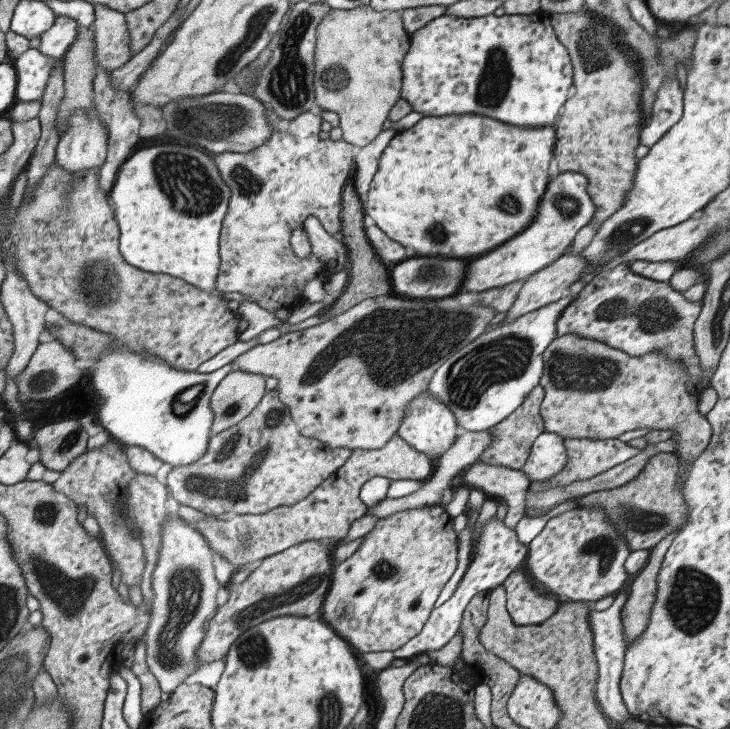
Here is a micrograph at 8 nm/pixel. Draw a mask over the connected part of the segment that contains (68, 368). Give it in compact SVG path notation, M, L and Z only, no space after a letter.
M55 339L48 343L39 344L32 359L28 362L28 366L17 376L16 384L20 396L26 400L34 400L34 402L48 400L48 398L52 400L52 398L59 398L69 388L76 386L83 375L85 373L76 367L74 354L64 348L58 339Z

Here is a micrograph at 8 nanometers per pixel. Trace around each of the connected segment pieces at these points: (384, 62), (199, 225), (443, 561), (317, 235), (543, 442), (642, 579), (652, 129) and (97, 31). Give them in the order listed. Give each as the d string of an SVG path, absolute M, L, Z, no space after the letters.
M370 5L350 10L330 9L317 24L315 44L316 106L339 114L343 139L356 148L366 146L383 130L388 112L401 98L403 60L411 45L411 35L403 27L401 11L380 11Z
M152 146L135 151L120 167L111 188L115 219L120 228L120 252L124 260L144 272L168 274L196 286L202 291L214 292L220 256L218 236L226 216L230 188L216 170L214 156L211 158L192 147Z
M441 505L409 508L378 519L352 556L333 568L320 618L332 626L338 636L348 640L358 654L394 652L404 646L424 628L442 588L457 569L458 537L453 522Z
M308 216L303 227L310 239L312 254L326 264L330 263L332 274L342 271L347 250L342 241L330 235L316 216Z
M544 432L536 437L522 472L532 481L547 481L560 472L567 461L563 437Z
M672 531L651 548L648 564L643 567L630 586L630 594L621 610L623 635L627 646L635 643L635 640L646 630L651 608L656 600L658 571L676 535L677 532Z
M669 76L659 88L651 120L642 127L639 139L644 146L656 144L683 115L683 91L678 78Z
M104 4L93 5L96 63L109 71L122 68L133 57L126 15Z

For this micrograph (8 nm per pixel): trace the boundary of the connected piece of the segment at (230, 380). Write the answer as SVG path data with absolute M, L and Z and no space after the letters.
M232 370L224 377L211 396L215 419L210 436L235 427L253 411L266 394L266 379L264 375L242 370Z

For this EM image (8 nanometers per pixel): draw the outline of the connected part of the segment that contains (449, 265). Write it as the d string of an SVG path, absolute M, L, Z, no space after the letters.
M412 258L401 261L390 269L391 285L407 298L450 298L458 294L468 264L456 258Z

